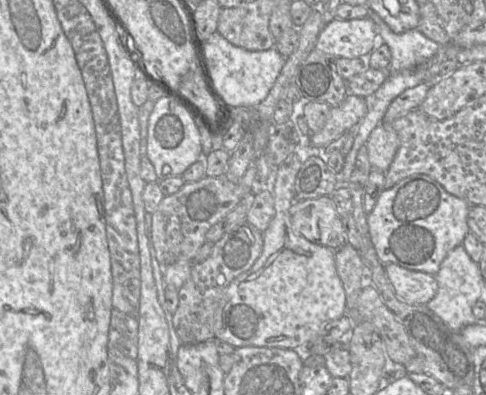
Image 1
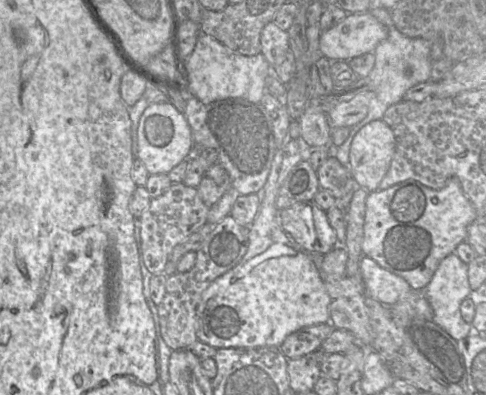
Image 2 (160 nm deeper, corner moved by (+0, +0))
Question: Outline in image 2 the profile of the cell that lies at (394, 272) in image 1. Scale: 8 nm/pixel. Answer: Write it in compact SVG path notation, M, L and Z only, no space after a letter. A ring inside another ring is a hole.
M362 256L360 273L366 296L391 306L409 293L412 288L402 277L382 268L373 259Z

